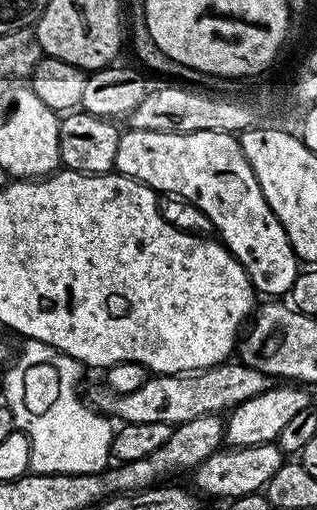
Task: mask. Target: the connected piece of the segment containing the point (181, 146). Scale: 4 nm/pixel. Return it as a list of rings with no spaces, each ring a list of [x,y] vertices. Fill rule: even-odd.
[[[125,129],[118,140],[118,156],[116,157],[114,170],[117,174],[124,174],[128,178],[133,178],[142,184],[146,184],[149,188],[159,192],[161,195],[184,198],[190,204],[202,208],[202,212],[206,212],[206,216],[212,221],[212,230],[215,231],[215,233],[220,233],[217,234],[219,241],[223,242],[224,245],[227,246],[228,251],[230,251],[242,264],[246,276],[252,281],[252,289],[256,291],[257,295],[284,296],[291,291],[298,273],[298,259],[296,253],[290,244],[290,240],[286,236],[286,232],[282,228],[282,224],[278,220],[278,216],[274,216],[270,204],[266,204],[266,196],[262,196],[262,188],[258,184],[258,180],[254,176],[254,172],[250,168],[246,156],[242,152],[240,139],[237,135],[227,134],[226,132],[186,132],[185,134],[179,134],[178,132],[146,132],[145,130]]]

